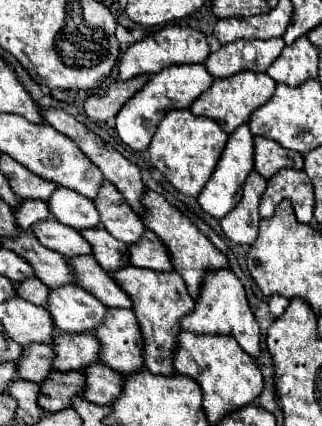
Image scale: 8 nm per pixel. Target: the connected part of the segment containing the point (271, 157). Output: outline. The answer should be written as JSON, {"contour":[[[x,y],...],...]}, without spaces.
{"contour":[[[255,138],[255,170],[267,180],[281,168],[303,170],[303,156],[299,152],[287,150],[271,140]]]}

